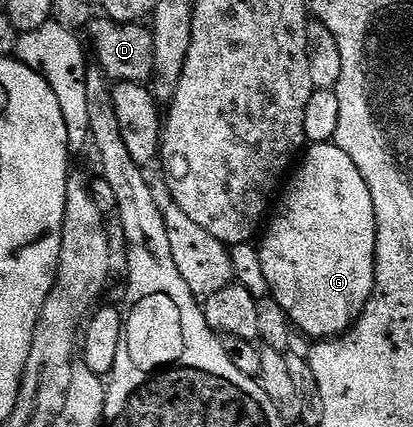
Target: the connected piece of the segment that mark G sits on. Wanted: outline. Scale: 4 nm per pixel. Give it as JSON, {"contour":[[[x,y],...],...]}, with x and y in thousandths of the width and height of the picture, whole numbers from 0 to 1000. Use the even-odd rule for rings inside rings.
{"contour":[[[806,330],[753,340],[729,363],[726,386],[700,410],[661,501],[642,522],[634,571],[622,578],[654,689],[700,745],[705,766],[714,775],[734,773],[751,796],[806,796],[835,782],[893,712],[908,665],[910,487],[901,450],[891,450],[891,431],[872,412],[872,393]]]}

